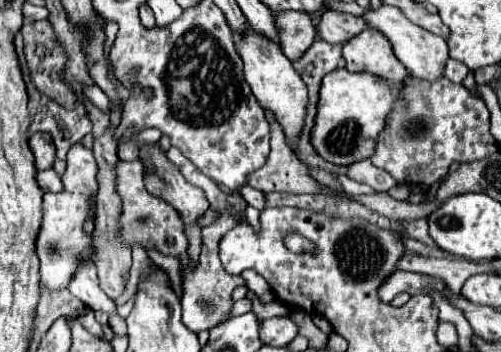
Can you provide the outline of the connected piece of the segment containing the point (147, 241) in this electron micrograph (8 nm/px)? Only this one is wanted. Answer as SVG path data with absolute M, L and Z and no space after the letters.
M120 161L116 165L116 175L118 175L118 193L122 197L124 205L124 215L122 215L122 237L132 243L138 241L144 245L144 249L156 247L164 255L172 257L182 257L188 247L188 237L184 233L184 221L178 215L178 211L162 201L160 197L154 197L146 191L144 181L142 181L142 171L144 165L140 161Z

